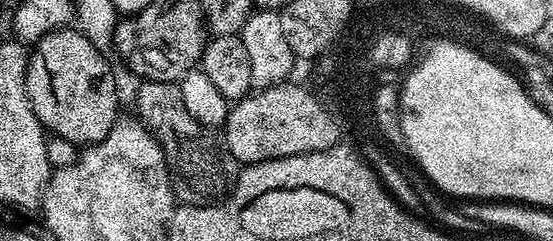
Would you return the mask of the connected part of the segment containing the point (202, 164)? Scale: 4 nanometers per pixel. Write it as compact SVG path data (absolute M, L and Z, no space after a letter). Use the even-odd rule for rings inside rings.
M142 80L139 85L136 116L150 129L162 148L175 201L179 205L191 204L202 208L225 200L240 171L240 165L232 158L225 139L215 129L196 122L196 118L184 110L184 98L180 98L177 83Z

